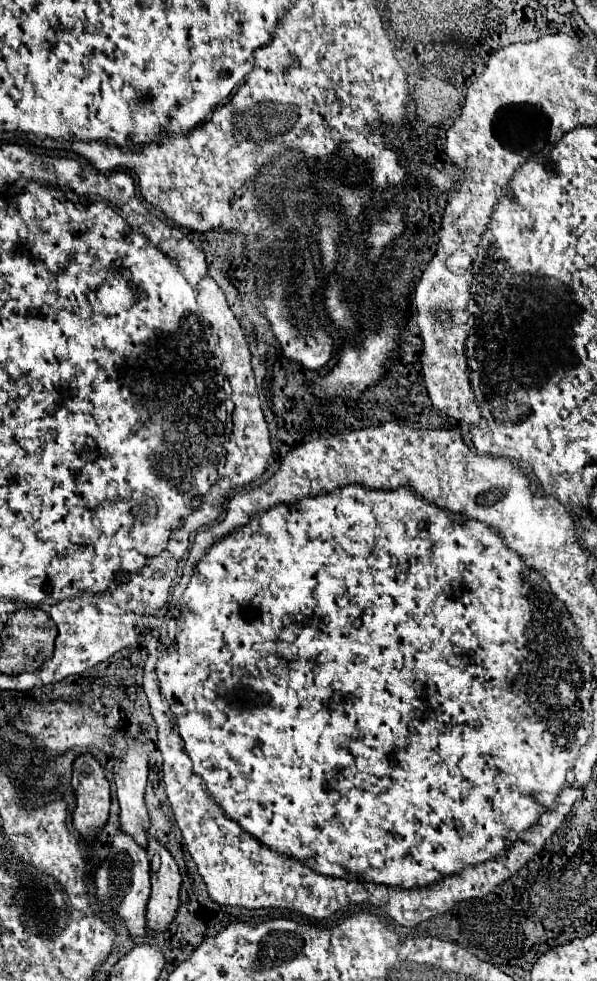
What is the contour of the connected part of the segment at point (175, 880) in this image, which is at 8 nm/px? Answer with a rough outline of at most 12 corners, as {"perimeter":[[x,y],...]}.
{"perimeter":[[148,836],[152,894],[146,926],[166,930],[178,908],[182,878],[176,860]]}

